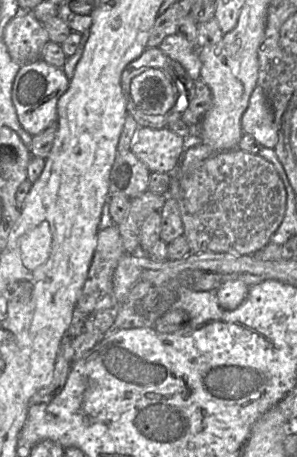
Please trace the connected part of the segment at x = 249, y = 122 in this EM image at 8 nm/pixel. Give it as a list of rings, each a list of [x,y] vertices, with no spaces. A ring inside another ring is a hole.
[[[256,86],[253,90],[241,118],[241,127],[244,134],[251,135],[264,148],[275,148],[278,131],[274,113],[261,87]]]

